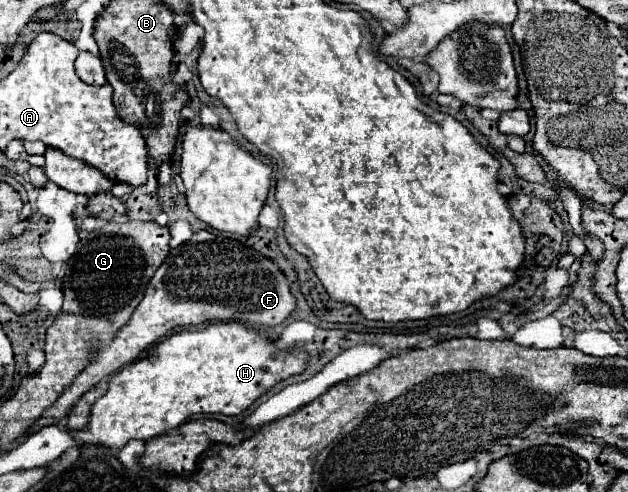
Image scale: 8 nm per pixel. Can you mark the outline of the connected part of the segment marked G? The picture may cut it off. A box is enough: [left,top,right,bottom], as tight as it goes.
[62,222,170,334]

